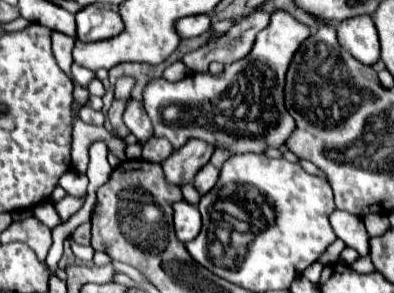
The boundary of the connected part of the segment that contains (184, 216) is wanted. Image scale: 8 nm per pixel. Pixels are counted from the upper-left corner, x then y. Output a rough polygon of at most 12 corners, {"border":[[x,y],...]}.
{"border":[[175,202],[175,234],[185,244],[201,230],[201,214]]}

